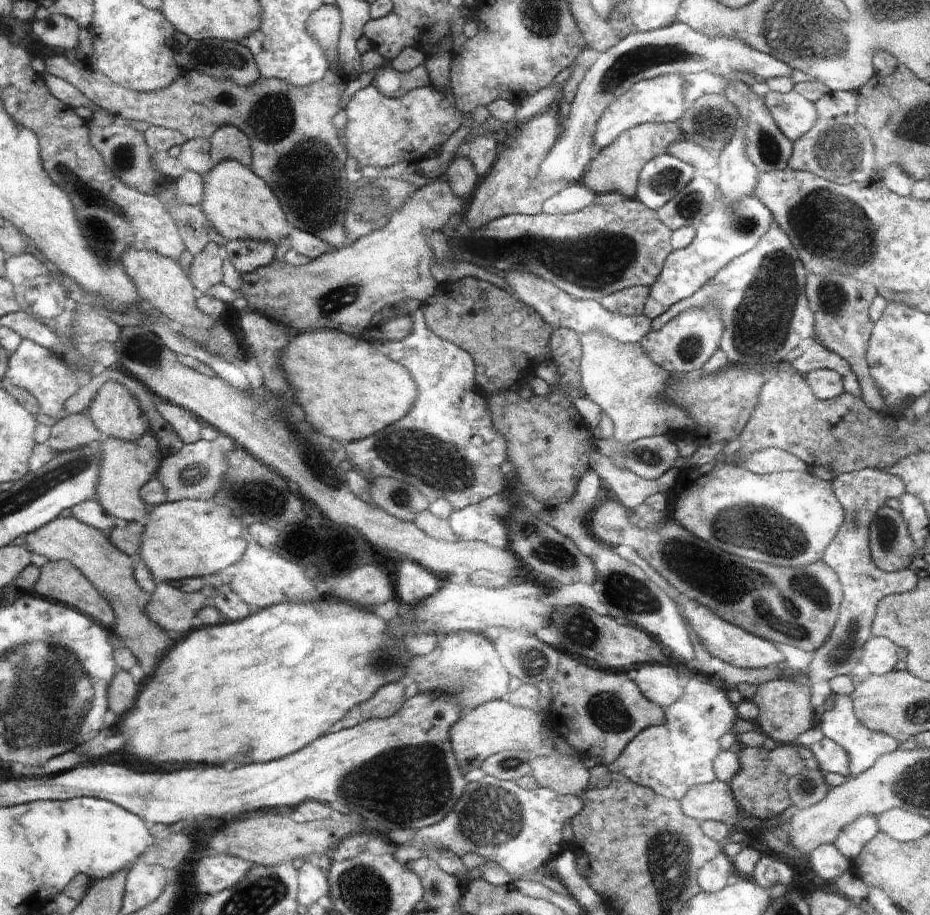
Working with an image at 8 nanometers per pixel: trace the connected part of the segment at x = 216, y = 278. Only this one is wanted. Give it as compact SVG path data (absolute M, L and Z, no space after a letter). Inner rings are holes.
M212 241L193 256L191 280L202 294L223 282L223 259L223 248Z

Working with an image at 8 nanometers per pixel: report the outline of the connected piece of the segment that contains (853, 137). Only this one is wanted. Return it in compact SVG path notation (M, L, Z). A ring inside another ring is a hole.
M834 91L826 94L814 102L817 108L817 119L812 128L799 139L793 141L793 151L787 166L795 171L808 171L818 174L826 180L842 184L852 182L867 182L874 172L874 148L870 142L868 132L856 124L857 100L855 92ZM822 146L826 148L820 148Z

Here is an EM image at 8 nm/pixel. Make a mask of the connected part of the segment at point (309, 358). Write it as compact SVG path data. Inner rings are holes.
M324 330L324 332L300 334L284 350L282 362L284 362L284 370L288 374L290 384L298 388L298 400L304 402L310 422L334 440L354 442L354 440L376 434L378 430L400 420L410 410L412 402L418 396L416 384L404 366L400 366L398 362L392 362L384 354L376 352L372 348L372 344L368 344L366 340L346 336L344 332Z

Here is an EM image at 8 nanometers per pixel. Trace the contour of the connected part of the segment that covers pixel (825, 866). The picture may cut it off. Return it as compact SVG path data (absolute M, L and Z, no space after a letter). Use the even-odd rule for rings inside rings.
M835 844L817 846L808 858L809 868L824 880L837 879L849 870L851 864Z

